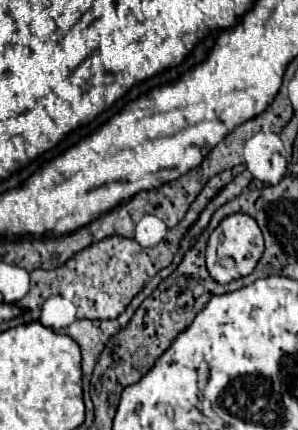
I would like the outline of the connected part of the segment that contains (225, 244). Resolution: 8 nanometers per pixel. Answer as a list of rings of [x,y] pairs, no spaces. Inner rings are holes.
[[[235,213],[225,217],[217,229],[211,233],[209,243],[207,243],[207,251],[205,251],[205,261],[207,261],[207,271],[215,281],[233,281],[239,277],[249,275],[257,261],[263,255],[263,235],[261,229],[257,227],[255,219],[245,215],[245,213]]]

